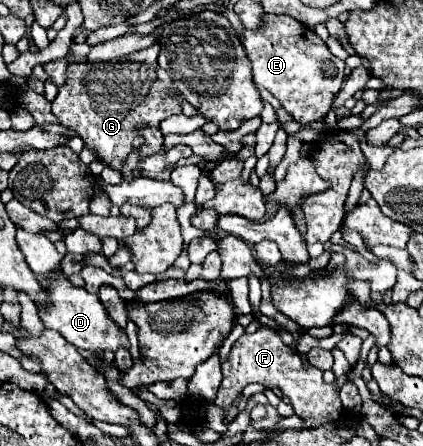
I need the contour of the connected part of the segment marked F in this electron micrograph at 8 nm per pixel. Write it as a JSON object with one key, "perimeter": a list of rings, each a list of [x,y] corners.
{"perimeter":[[[261,327],[251,335],[241,335],[237,343],[231,347],[231,353],[227,361],[223,363],[223,383],[219,387],[219,395],[215,399],[215,405],[227,409],[225,421],[231,421],[239,411],[233,405],[233,399],[237,393],[245,389],[249,383],[261,383],[265,387],[279,387],[285,397],[289,397],[295,415],[303,417],[305,427],[319,427],[329,421],[343,419],[343,405],[339,399],[339,393],[335,385],[327,385],[323,381],[323,373],[313,365],[303,365],[299,353],[291,351],[275,331]]]}

